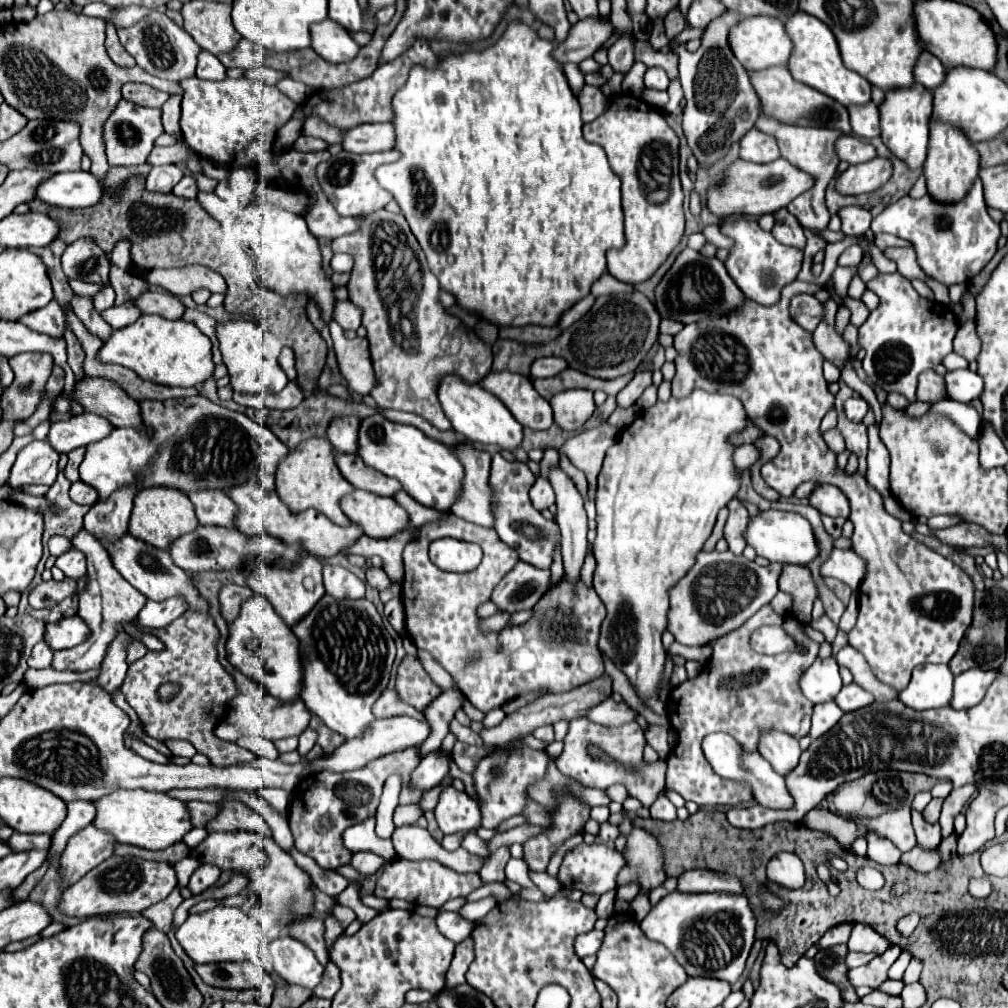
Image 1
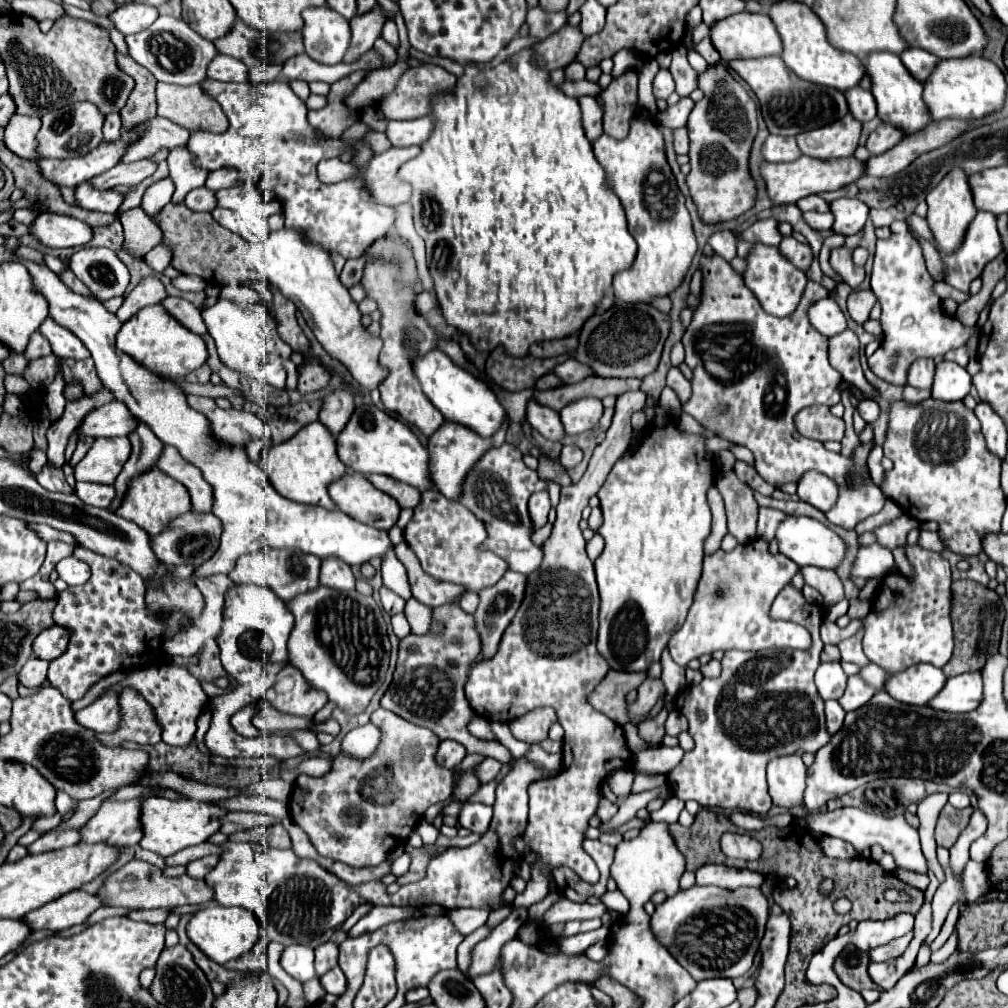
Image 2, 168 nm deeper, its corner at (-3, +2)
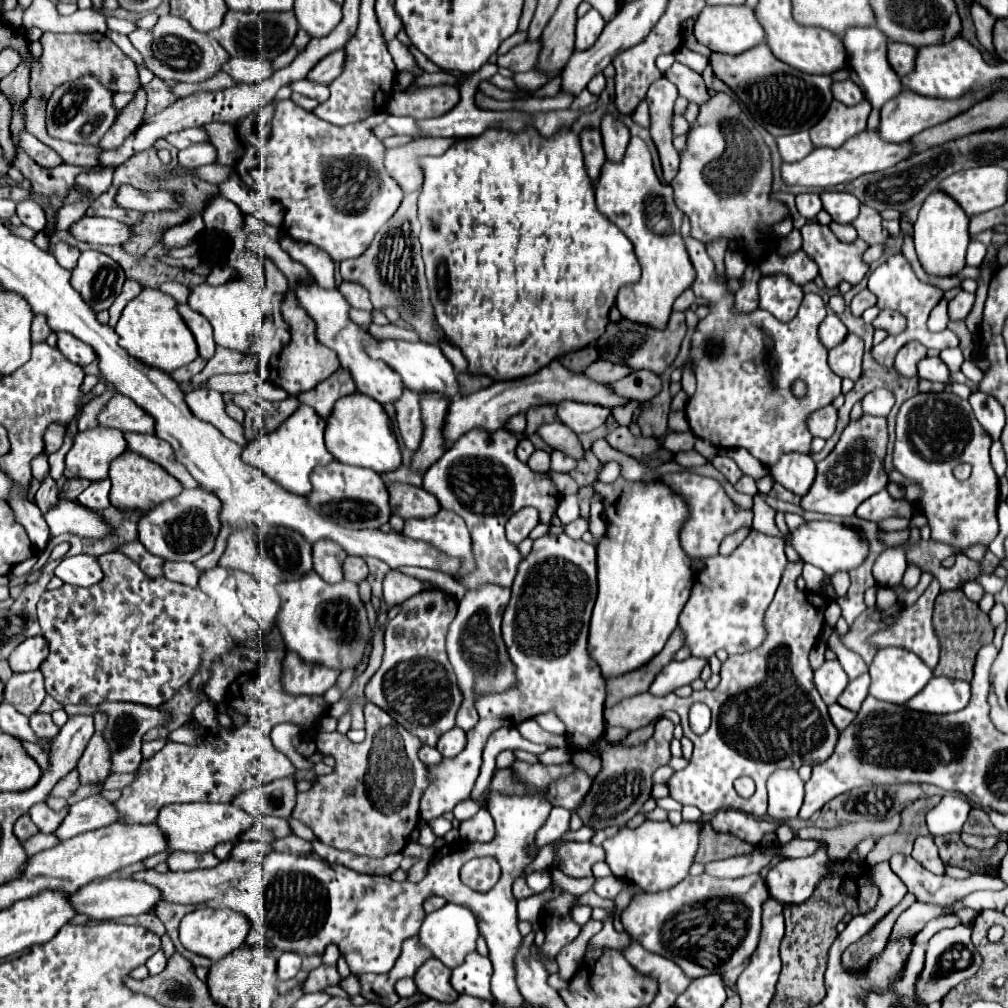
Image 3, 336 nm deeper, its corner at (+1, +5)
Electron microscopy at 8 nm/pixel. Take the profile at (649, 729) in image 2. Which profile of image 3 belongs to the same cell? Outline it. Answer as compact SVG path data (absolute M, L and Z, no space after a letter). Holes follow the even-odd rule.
M658 719L656 727L654 727L654 733L650 739L646 739L644 743L640 745L606 745L604 751L600 753L602 757L602 771L600 775L592 781L592 789L590 793L586 795L584 799L584 805L576 811L584 825L592 827L592 829L604 829L604 827L624 827L628 819L632 819L636 813L640 813L640 807L646 799L650 799L650 789L652 789L652 773L660 767L660 765L666 765L668 759L670 759L670 741L672 741L672 731L674 731L674 723L668 721L668 719Z

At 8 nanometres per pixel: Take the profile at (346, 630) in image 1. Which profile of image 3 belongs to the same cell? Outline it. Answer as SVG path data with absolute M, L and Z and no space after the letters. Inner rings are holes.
M308 573L300 581L284 581L276 589L282 599L278 629L288 651L294 651L304 663L310 665L324 665L336 671L350 667L358 669L370 643L372 631L368 611L358 595L356 583L342 581L330 585L324 583L318 573Z

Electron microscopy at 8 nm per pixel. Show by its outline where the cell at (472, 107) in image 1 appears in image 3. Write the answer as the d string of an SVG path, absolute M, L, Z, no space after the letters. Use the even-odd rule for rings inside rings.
M526 125L520 133L512 133L510 129L486 129L480 137L458 139L444 155L420 157L418 163L424 171L424 183L418 197L418 221L422 225L420 243L434 315L446 337L454 345L458 345L468 359L472 375L486 373L496 381L518 379L536 373L540 367L548 365L560 355L570 353L572 349L582 349L604 333L606 315L614 305L618 289L626 283L634 283L640 279L640 265L628 237L598 211L594 203L594 185L586 173L584 155L580 149L580 137L570 127L560 127L552 137L540 137L540 133L532 129L532 125Z

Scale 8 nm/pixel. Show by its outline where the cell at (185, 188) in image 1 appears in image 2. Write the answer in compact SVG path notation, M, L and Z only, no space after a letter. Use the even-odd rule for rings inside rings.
M206 186L192 190L192 192L186 196L184 204L186 204L190 210L194 210L194 212L212 212L212 210L218 206L218 204L216 204L216 194L214 194L212 190L208 190Z

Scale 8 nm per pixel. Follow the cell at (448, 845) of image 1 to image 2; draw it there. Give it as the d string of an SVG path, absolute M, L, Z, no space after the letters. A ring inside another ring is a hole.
M422 820L422 822L418 824L416 832L422 836L424 844L432 844L432 842L438 838L438 834L440 834L440 830L438 830L438 828L434 828L434 826L430 826L426 820Z

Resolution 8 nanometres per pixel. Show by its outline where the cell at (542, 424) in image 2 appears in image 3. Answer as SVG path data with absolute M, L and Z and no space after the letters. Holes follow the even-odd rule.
M552 421L552 423L542 423L538 429L538 435L550 443L552 449L560 449L562 453L568 453L574 459L582 457L582 445L576 437L576 433L572 433L566 425L562 425L560 421Z

